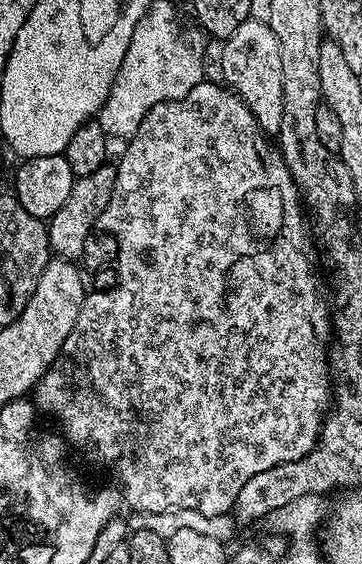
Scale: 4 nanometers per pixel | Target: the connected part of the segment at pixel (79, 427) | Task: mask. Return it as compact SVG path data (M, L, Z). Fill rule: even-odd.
M205 80L190 88L186 96L182 96L173 102L163 102L150 112L146 112L146 120L138 128L138 132L127 139L124 155L116 166L116 183L114 184L114 196L110 196L110 204L106 204L106 212L102 212L98 223L99 229L113 234L118 240L118 281L110 290L92 290L85 297L82 304L82 312L78 312L78 324L74 324L74 332L66 336L66 344L59 359L52 364L51 370L47 370L41 376L39 382L34 387L34 405L41 415L49 414L56 418L59 433L62 435L65 443L73 451L77 450L80 454L85 454L92 462L97 462L100 466L105 466L110 473L116 477L115 485L118 487L123 501L128 502L136 510L141 510L144 516L154 514L165 514L168 510L193 510L202 512L202 516L222 516L228 514L236 505L238 492L242 492L242 484L246 480L251 480L253 476L258 476L258 472L266 472L278 464L286 464L306 456L316 446L320 438L320 428L324 424L326 411L330 406L330 350L328 354L328 338L330 342L330 306L320 295L320 282L316 279L316 270L312 267L312 258L308 255L308 238L310 242L310 226L306 221L306 211L303 201L300 197L300 189L296 187L296 182L290 176L290 168L286 168L284 158L275 145L272 146L269 139L260 131L260 125L254 120L250 108L236 94L233 94L227 86L219 81L211 82Z

